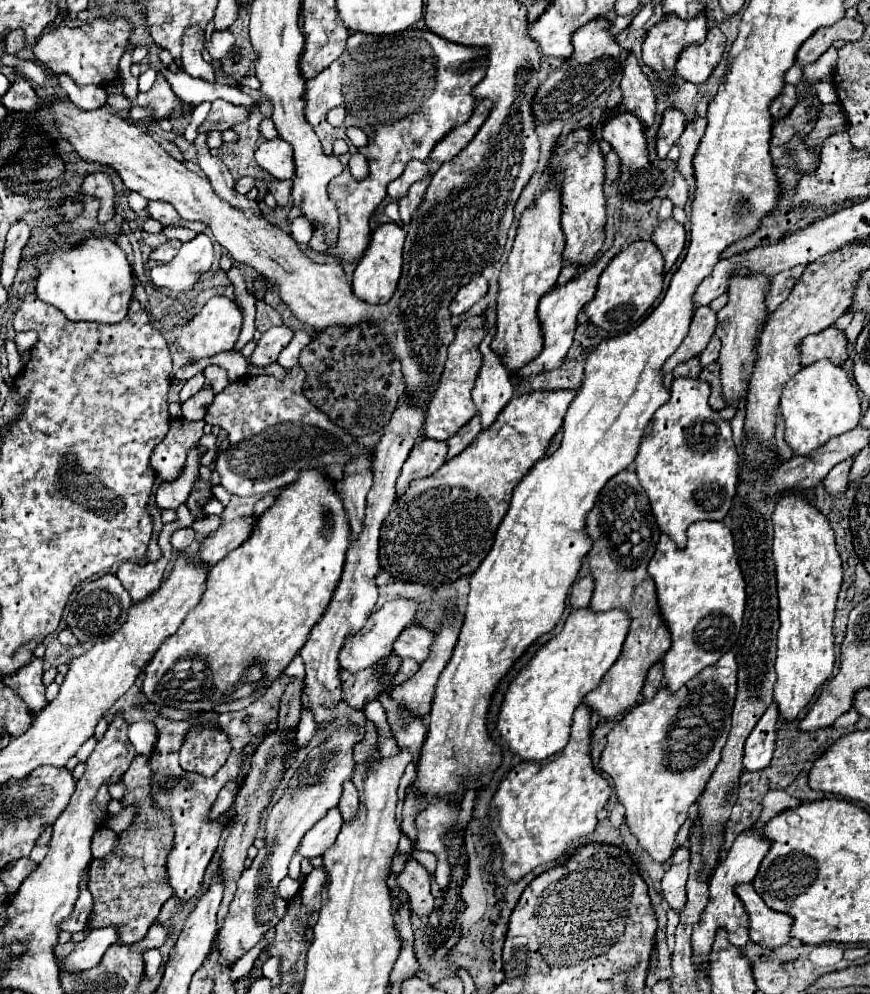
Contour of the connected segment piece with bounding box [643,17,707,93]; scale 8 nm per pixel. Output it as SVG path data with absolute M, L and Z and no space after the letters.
M665 17L647 33L643 41L643 63L657 73L665 93L669 93L671 87L675 85L675 63L679 55L691 45L701 45L705 41L705 35L707 35L705 17L695 17L695 21L679 21L679 17Z

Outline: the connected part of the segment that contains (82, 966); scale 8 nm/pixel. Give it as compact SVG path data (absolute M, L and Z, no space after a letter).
M101 927L101 929L91 929L91 933L77 943L75 951L65 957L65 969L71 971L85 971L95 967L103 953L111 947L119 943L119 929L117 927Z

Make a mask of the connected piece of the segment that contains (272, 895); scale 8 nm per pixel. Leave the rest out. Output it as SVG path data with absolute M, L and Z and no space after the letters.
M335 729L329 739L311 749L305 761L301 761L295 775L285 783L281 799L271 807L267 815L267 835L265 835L265 847L259 849L259 855L253 859L253 865L243 871L241 879L237 881L237 893L229 905L229 913L223 921L223 927L219 929L219 937L215 941L215 947L219 951L219 965L231 967L235 961L239 961L251 947L259 943L263 933L271 927L275 927L285 911L287 901L279 895L277 885L283 877L287 877L289 861L293 853L299 847L299 841L303 835L327 813L327 809L337 807L341 793L343 793L343 781L353 777L353 747L355 747L355 729Z

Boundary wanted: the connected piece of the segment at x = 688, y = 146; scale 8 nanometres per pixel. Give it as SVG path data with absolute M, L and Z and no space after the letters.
M697 115L693 121L689 121L689 123L685 125L685 131L683 131L681 139L679 139L681 157L679 157L679 161L677 161L677 167L679 167L679 171L685 175L687 181L693 181L693 179L691 179L691 161L693 161L693 155L695 155L695 151L697 151L697 147L699 147L699 141L701 141L701 137L703 137L703 133L705 133L705 125L707 125L705 117L699 117L699 115Z

